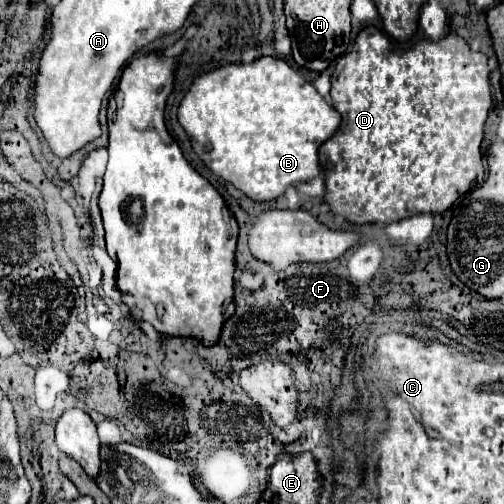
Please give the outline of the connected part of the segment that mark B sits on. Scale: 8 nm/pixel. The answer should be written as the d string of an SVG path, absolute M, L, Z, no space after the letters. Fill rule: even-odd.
M264 56L250 64L228 64L198 76L178 108L178 122L186 130L194 152L218 176L234 184L256 202L280 198L286 188L322 176L318 148L334 136L342 116L322 98L316 88L292 70L282 58Z

